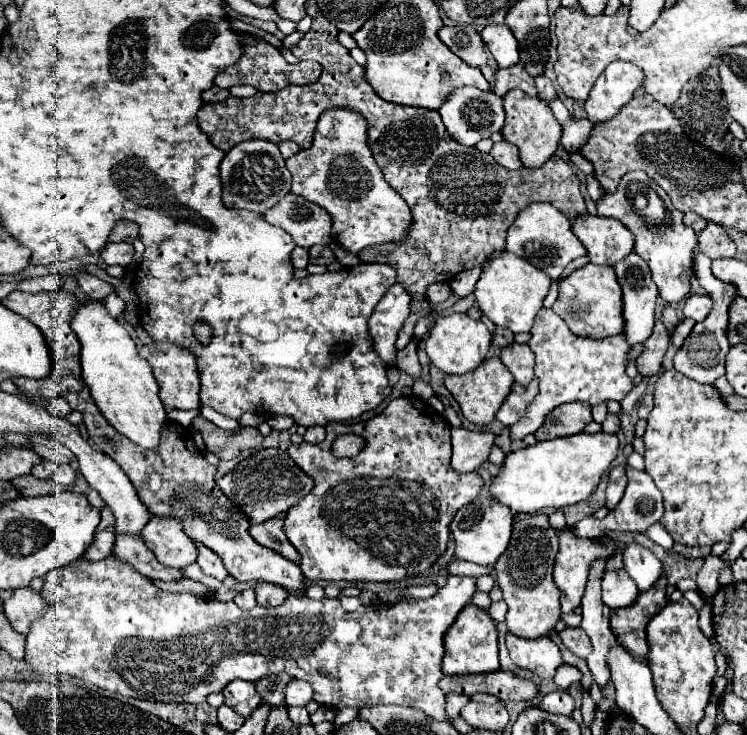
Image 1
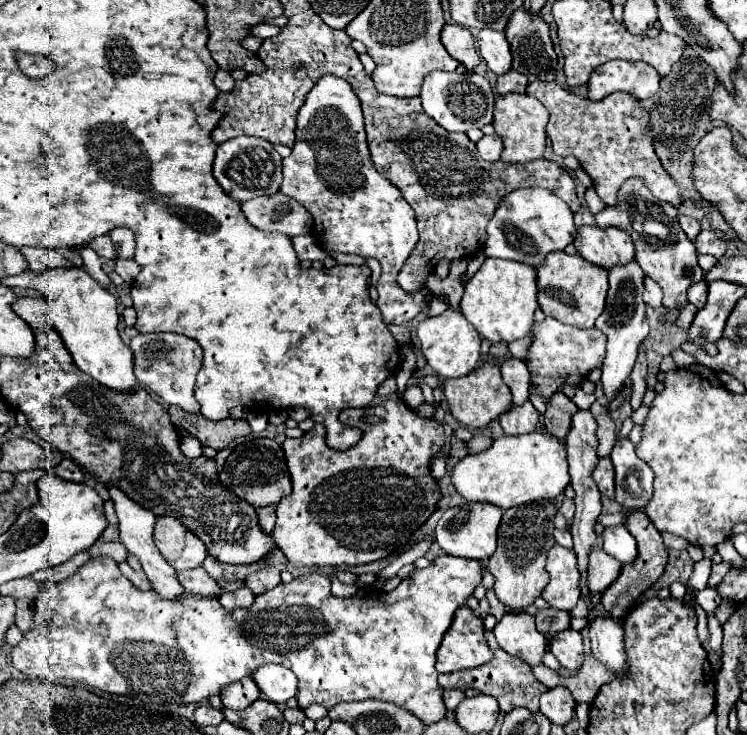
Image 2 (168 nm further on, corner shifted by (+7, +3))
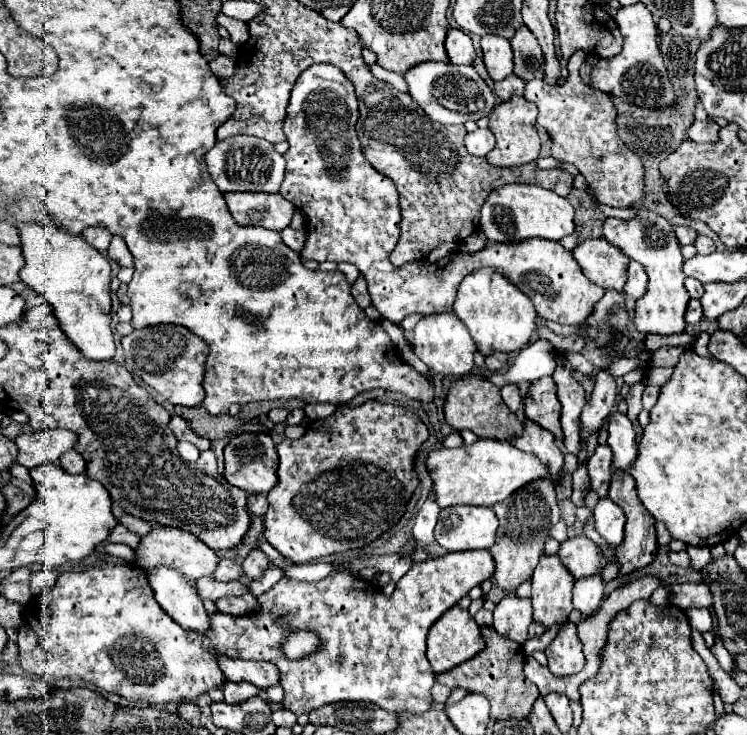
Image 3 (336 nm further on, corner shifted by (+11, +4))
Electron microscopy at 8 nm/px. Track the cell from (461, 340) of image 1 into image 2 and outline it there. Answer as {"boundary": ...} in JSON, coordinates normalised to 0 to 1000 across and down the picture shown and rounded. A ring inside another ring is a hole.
{"boundary":[[[597,420],[586,431],[573,431],[560,442],[560,461],[565,483],[570,486],[573,497],[581,502],[584,510],[600,516],[600,513],[618,513],[627,510],[632,502],[637,502],[643,488],[643,456],[621,434],[621,429],[610,420]]]}

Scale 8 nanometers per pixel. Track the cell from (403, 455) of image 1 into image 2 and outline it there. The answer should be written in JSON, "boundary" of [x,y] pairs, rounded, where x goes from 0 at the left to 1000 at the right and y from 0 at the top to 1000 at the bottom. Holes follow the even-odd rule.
{"boundary":[[[538,543],[466,556],[458,559],[452,570],[455,576],[477,578],[485,586],[485,597],[466,614],[442,611],[436,605],[436,584],[428,576],[404,595],[383,597],[378,603],[391,652],[391,671],[369,687],[372,709],[364,733],[396,771],[450,771],[506,763],[544,741],[544,736],[549,736],[546,731],[578,701],[589,679],[584,652],[576,646],[576,624],[592,611],[597,592],[584,570],[560,567]]]}

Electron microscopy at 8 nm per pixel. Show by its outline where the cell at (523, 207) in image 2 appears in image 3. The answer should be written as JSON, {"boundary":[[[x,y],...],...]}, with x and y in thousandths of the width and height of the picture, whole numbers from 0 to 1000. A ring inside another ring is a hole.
{"boundary":[[[677,250],[672,256],[664,256],[648,275],[643,310],[653,329],[691,332],[710,324],[747,329],[768,316],[768,283],[758,269],[718,250]]]}

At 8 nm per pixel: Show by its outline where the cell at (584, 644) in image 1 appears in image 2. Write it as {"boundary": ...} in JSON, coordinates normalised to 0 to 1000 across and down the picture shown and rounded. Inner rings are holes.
{"boundary":[[[768,856],[750,859],[736,875],[736,888],[750,899],[750,905],[755,910],[760,910],[760,913],[776,910],[776,905],[782,899],[779,864]]]}

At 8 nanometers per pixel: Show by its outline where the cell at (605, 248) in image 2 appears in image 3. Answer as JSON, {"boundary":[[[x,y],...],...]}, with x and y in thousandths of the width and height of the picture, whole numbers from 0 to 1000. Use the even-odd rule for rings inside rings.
{"boundary":[[[787,324],[776,329],[768,340],[768,354],[776,359],[779,370],[806,392],[833,395],[838,386],[838,370],[843,351],[809,324]]]}

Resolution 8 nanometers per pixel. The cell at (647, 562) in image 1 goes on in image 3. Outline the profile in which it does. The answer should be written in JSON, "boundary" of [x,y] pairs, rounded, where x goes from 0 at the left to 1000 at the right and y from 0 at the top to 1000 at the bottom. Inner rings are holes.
{"boundary":[[[817,678],[801,680],[795,691],[795,718],[817,743],[827,743],[835,735],[835,710],[835,697]]]}

